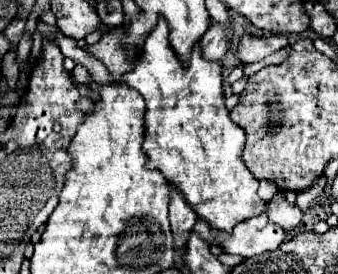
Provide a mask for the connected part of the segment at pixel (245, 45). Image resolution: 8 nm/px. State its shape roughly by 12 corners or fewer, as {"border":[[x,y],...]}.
{"border":[[286,35],[240,37],[240,63],[260,61],[288,45]]}

